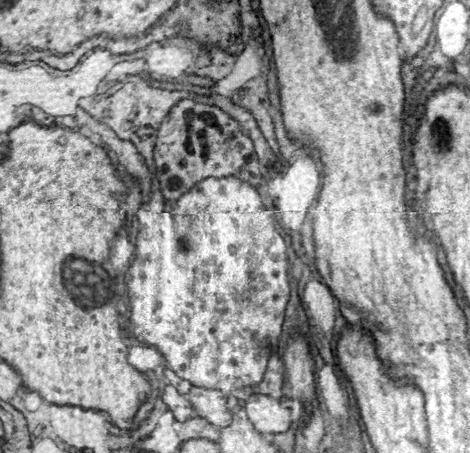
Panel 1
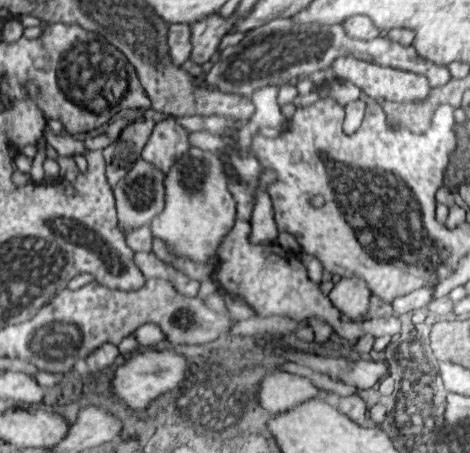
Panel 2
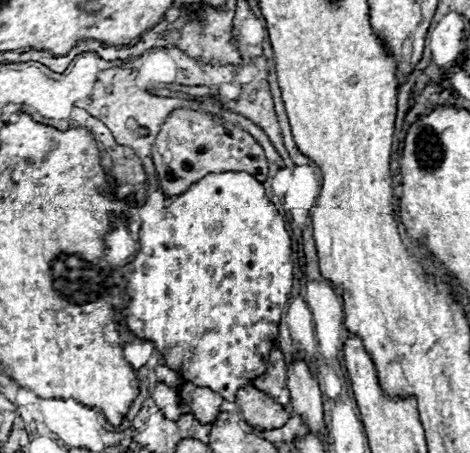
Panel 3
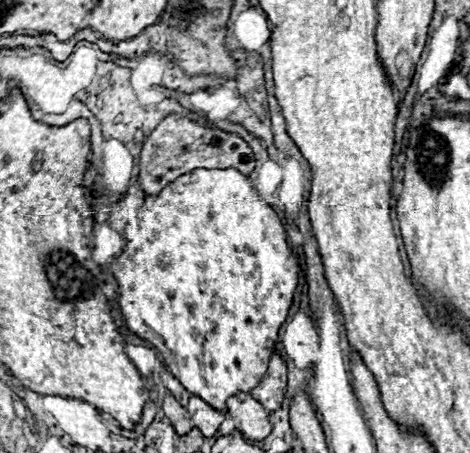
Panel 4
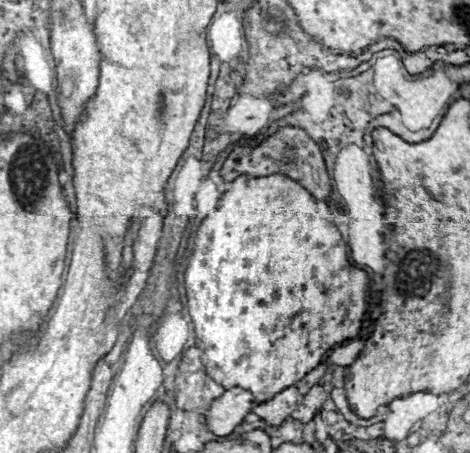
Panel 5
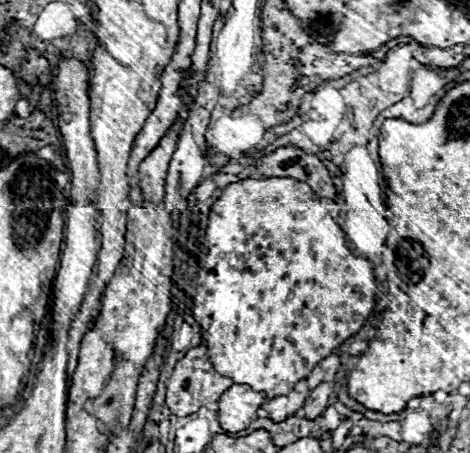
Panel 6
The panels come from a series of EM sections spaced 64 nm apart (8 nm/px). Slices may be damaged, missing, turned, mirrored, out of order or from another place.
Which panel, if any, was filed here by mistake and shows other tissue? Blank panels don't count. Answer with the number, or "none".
2

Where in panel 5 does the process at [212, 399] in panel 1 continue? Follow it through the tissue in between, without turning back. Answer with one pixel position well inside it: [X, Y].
[273, 413]

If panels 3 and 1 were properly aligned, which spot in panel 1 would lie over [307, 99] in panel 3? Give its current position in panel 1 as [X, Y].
[299, 100]

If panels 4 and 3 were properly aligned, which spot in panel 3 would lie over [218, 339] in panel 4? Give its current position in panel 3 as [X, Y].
[216, 336]

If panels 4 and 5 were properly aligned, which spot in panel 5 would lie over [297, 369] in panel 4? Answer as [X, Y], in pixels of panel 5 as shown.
[168, 363]

